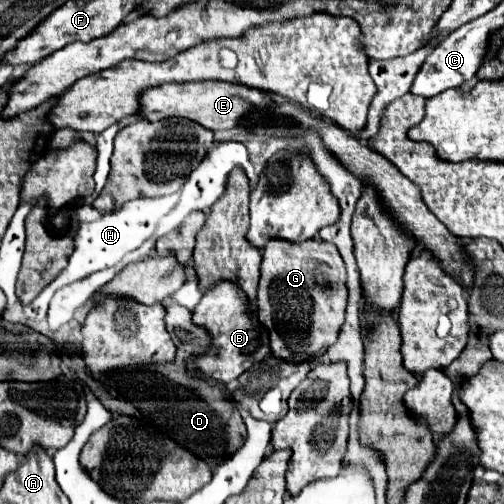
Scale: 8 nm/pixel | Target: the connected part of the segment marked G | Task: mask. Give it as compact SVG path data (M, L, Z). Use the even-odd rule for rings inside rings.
M270 239L264 247L262 267L260 267L260 285L258 285L258 317L262 325L270 331L272 355L286 361L306 361L318 359L336 339L344 323L346 309L346 271L338 249L332 243L322 239L308 239L306 243L286 243L286 239Z

